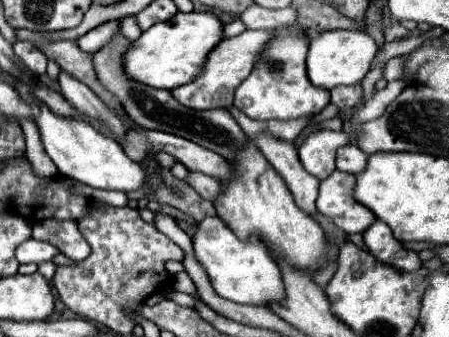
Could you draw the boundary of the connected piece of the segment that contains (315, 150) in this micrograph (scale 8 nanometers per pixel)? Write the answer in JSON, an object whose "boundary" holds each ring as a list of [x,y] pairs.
{"boundary":[[[315,131],[299,147],[299,159],[303,167],[317,179],[325,179],[335,171],[337,149],[351,143],[351,135],[341,131]]]}

